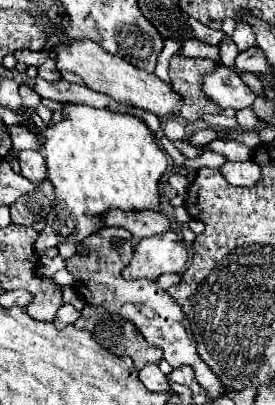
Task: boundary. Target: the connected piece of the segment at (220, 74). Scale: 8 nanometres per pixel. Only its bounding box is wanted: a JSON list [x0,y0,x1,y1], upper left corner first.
[202,65,256,109]

